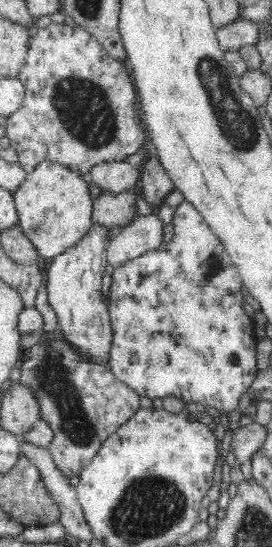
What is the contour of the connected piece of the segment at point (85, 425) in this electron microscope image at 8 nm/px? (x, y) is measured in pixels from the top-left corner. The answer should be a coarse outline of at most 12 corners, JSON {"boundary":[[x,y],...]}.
{"boundary":[[59,339],[32,347],[20,380],[39,399],[65,478],[140,408],[108,363]]}

